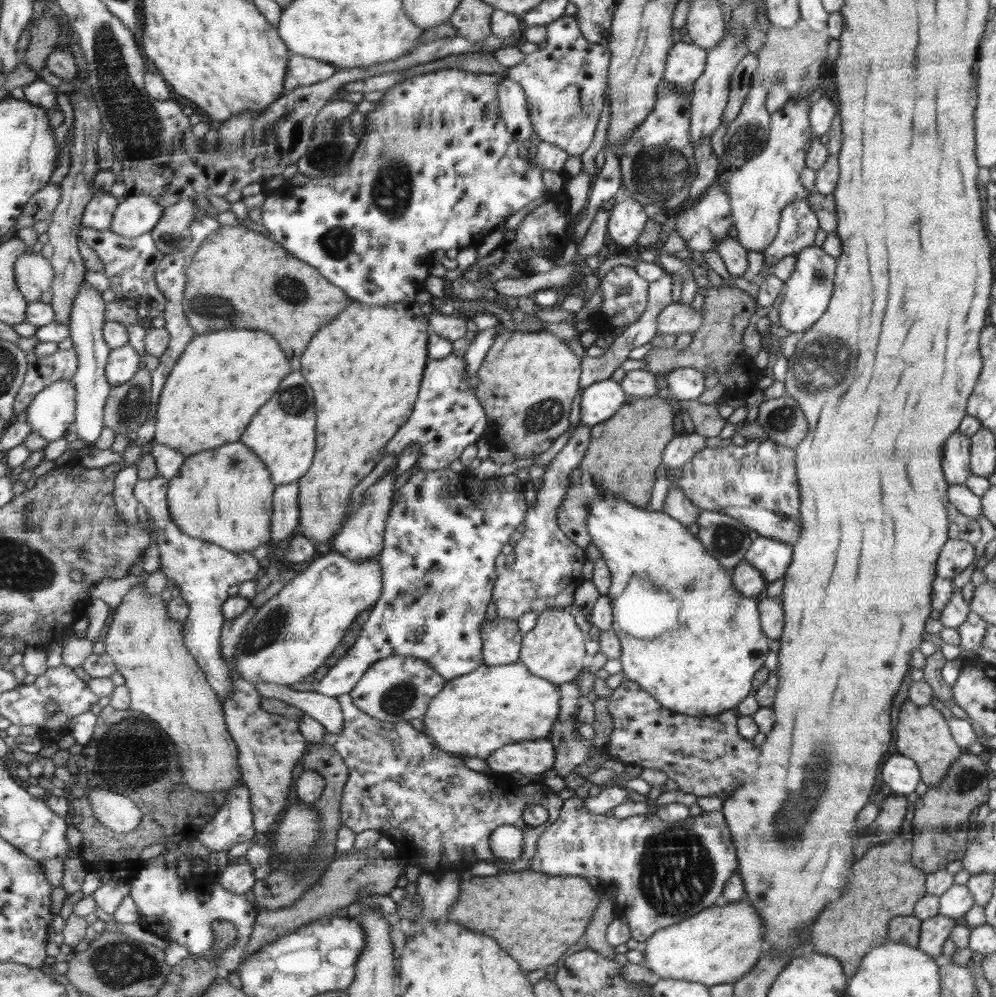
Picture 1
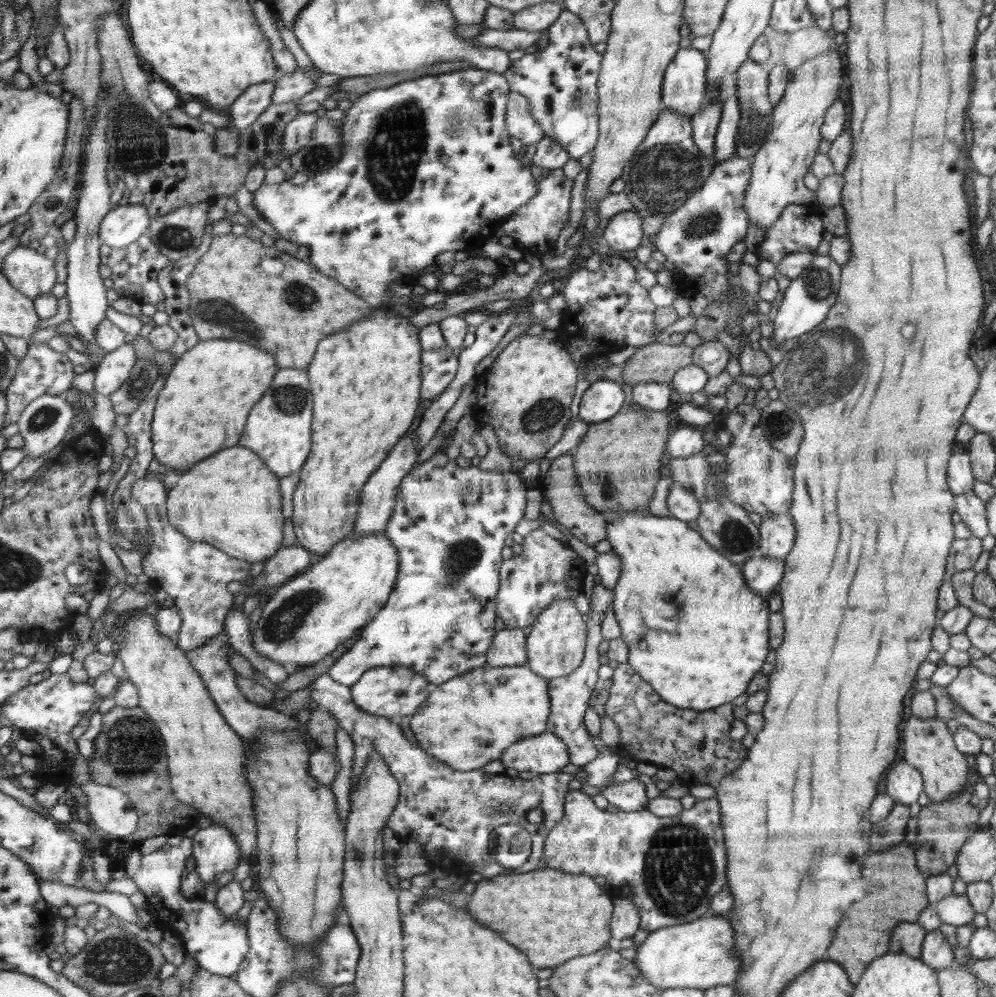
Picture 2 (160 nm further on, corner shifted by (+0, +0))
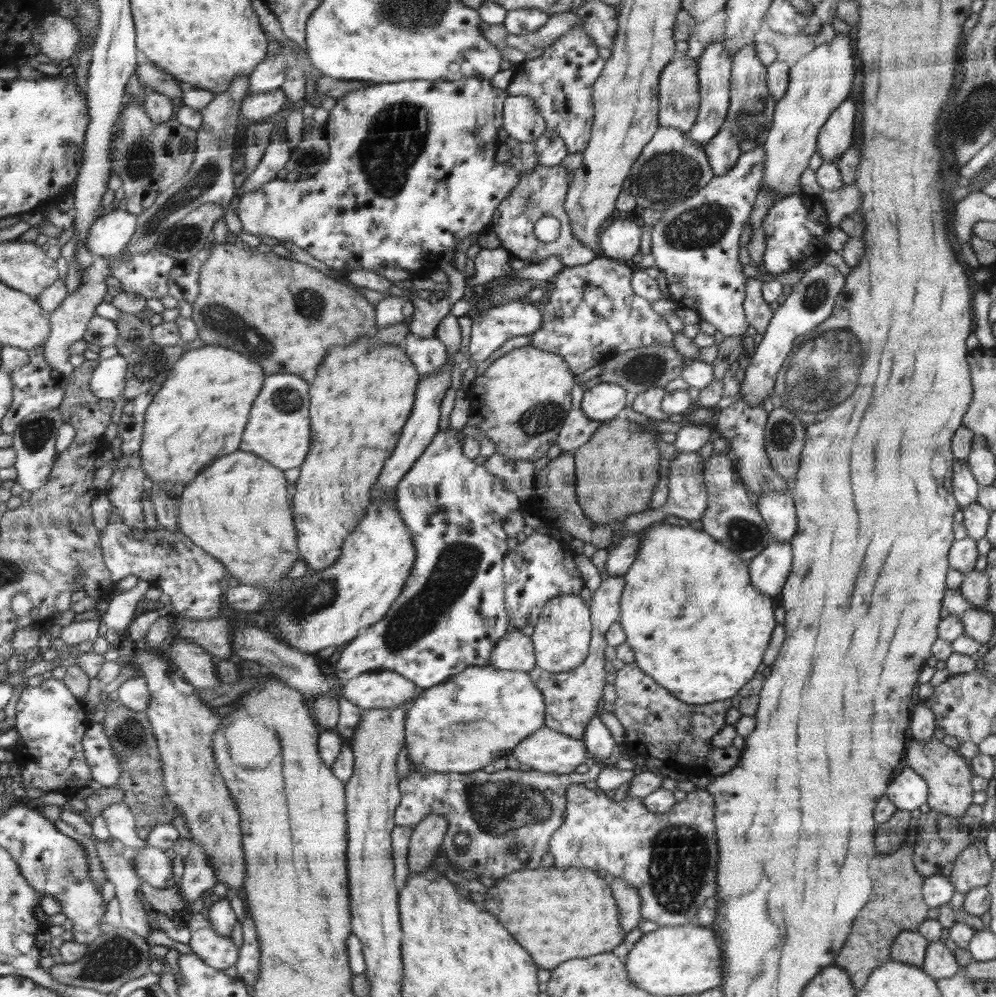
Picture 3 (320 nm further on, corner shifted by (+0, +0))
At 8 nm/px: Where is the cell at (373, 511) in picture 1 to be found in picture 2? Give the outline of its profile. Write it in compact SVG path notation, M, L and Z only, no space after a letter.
M414 432L399 440L395 448L391 450L390 456L379 466L380 470L376 470L374 478L371 477L364 485L362 505L357 514L355 530L352 530L351 536L380 534L386 530L388 521L391 520L394 513L395 502L398 500L399 486L402 484L403 478L414 468L418 454L417 438Z

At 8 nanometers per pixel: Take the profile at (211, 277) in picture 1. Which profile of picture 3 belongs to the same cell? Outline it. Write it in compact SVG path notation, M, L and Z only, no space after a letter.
M228 242L222 244L210 245L210 257L204 262L200 268L200 277L198 277L198 297L194 301L192 311L192 321L198 330L198 338L204 341L206 345L226 346L232 350L240 350L240 354L248 354L248 358L252 358L254 362L260 362L260 366L264 366L267 375L278 374L278 372L288 372L288 374L298 374L310 368L316 368L328 354L330 346L346 346L350 342L354 342L361 336L374 334L378 327L375 322L375 306L368 300L360 296L354 289L339 283L332 277L328 277L322 272L307 266L306 264L297 262L292 258L282 258L274 253L261 254L256 249L244 250L238 249L236 245Z

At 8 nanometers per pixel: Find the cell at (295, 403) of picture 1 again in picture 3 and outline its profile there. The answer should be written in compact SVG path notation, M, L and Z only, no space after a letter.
M271 374L267 375L268 382L264 382L264 394L256 398L256 406L252 406L252 422L248 422L248 430L244 430L244 442L240 450L260 455L267 459L272 466L280 466L280 470L299 468L308 454L310 444L310 418L308 418L308 384L298 374Z

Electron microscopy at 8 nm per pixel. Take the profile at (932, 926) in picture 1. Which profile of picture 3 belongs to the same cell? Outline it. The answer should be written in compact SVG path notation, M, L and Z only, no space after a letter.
M944 938L930 942L926 949L925 959L920 967L936 980L950 978L960 970L953 953L954 947Z

